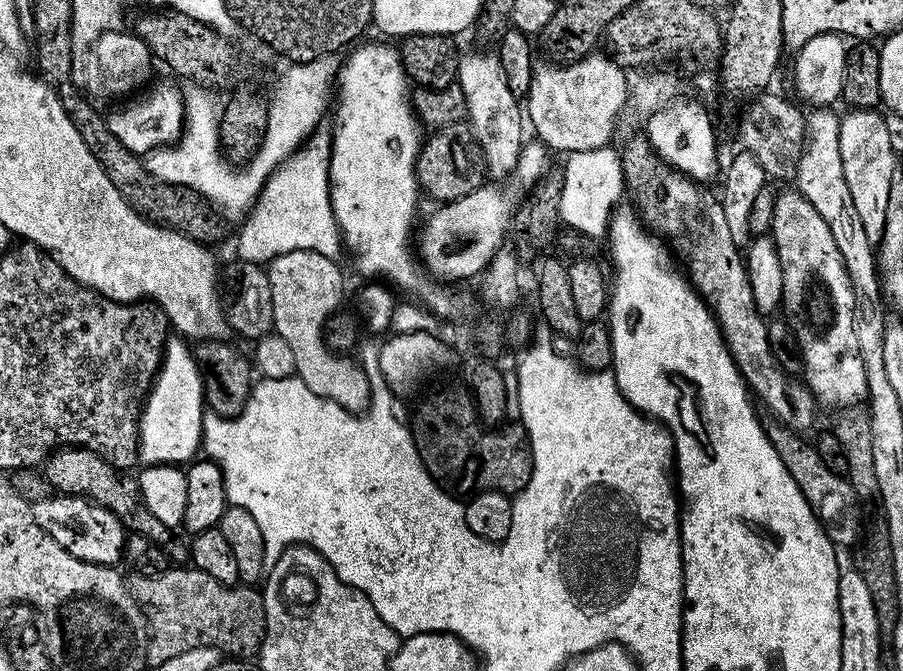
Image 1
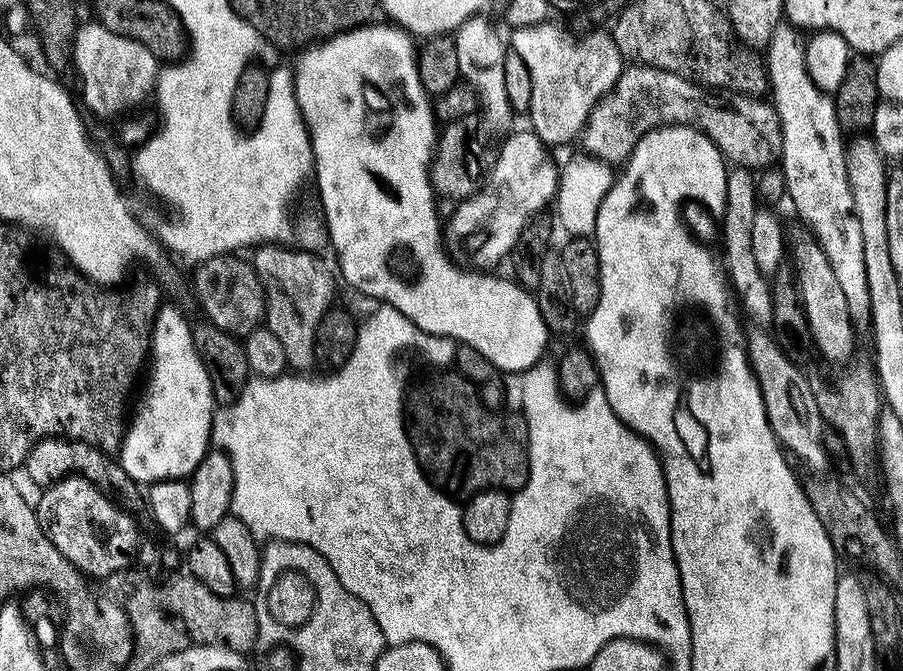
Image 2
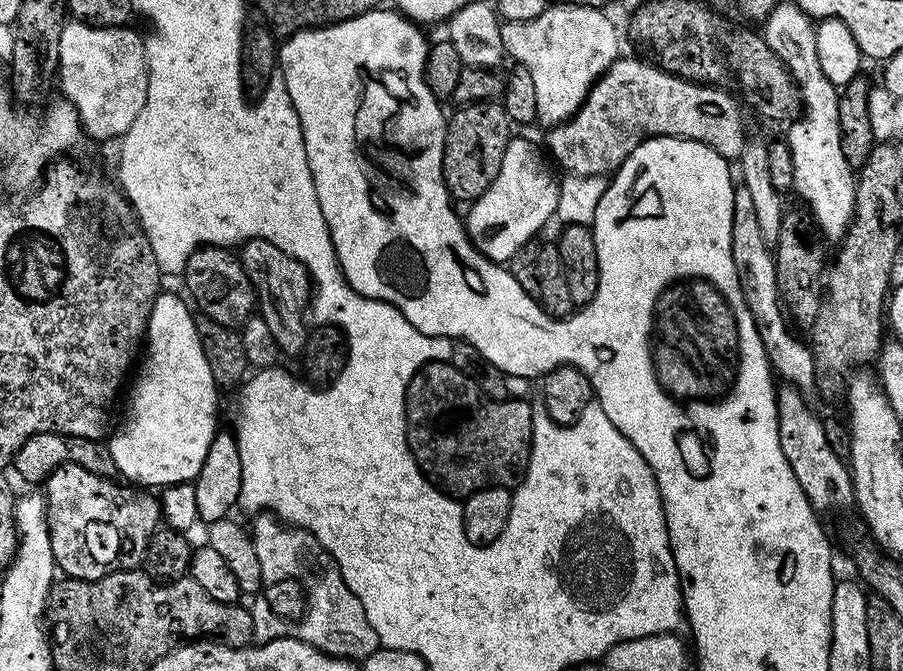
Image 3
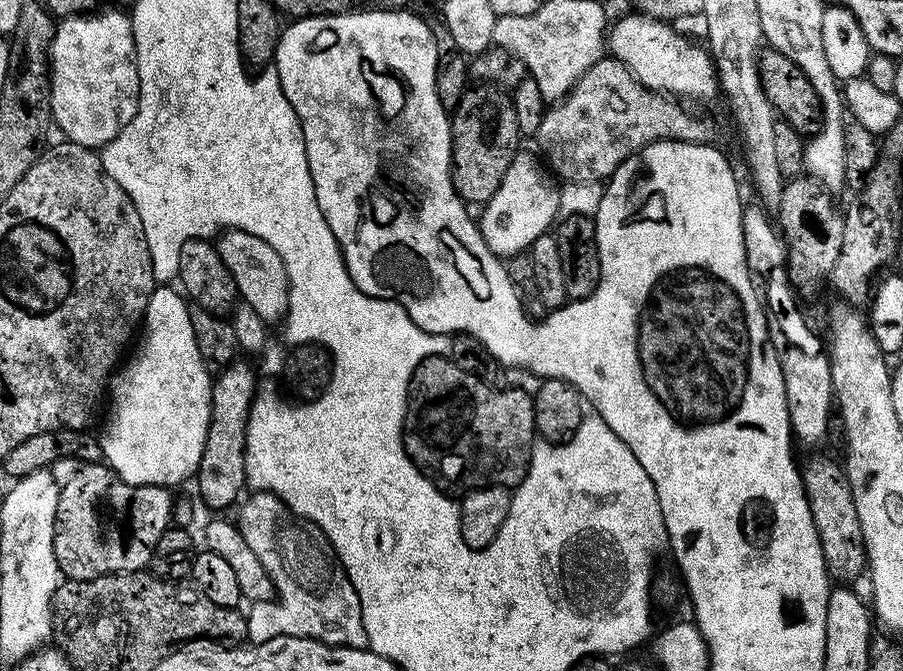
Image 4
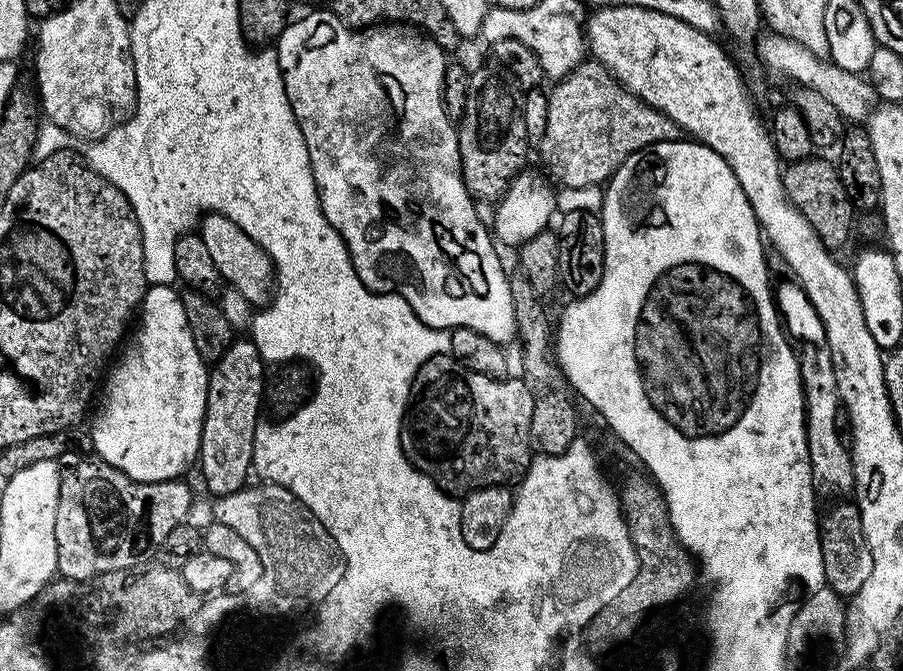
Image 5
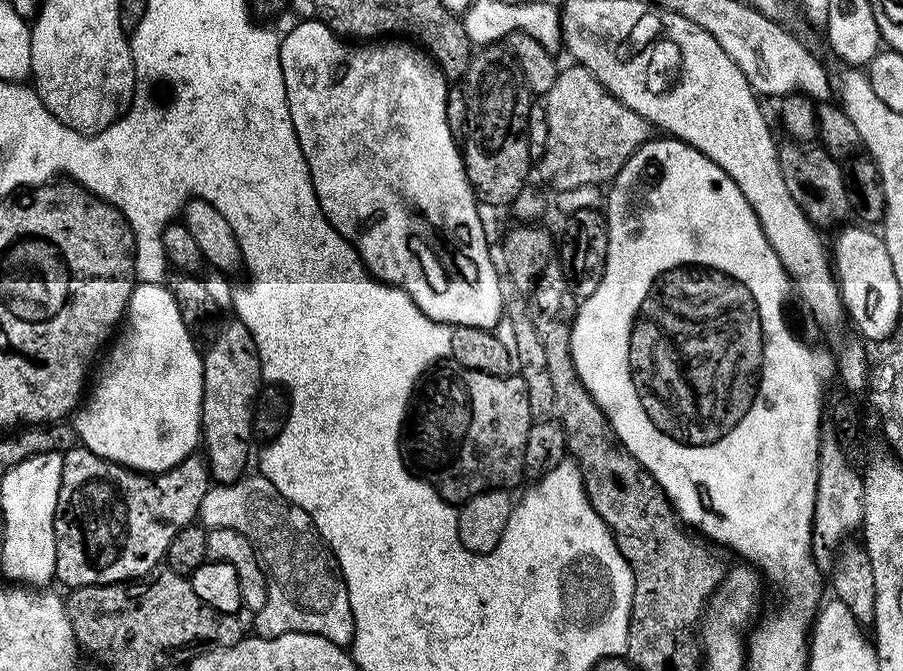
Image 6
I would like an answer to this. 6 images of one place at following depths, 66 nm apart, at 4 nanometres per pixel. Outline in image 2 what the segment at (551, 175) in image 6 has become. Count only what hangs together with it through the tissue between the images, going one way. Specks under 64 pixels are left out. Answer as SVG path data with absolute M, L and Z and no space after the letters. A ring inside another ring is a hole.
M643 66L625 67L611 92L593 106L578 140L584 143L583 151L588 156L620 166L647 132L666 124L689 124L705 132L725 161L749 170L763 170L781 159L784 131L779 114L767 99L713 90L661 68Z

